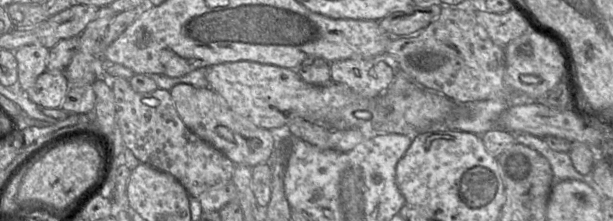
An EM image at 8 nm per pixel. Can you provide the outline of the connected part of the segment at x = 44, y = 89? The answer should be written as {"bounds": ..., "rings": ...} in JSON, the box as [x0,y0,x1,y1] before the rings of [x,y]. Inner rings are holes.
{"bounds":[25,71,69,108],"rings":[[[45,71],[25,93],[41,108],[59,108],[68,87],[69,82],[64,72]]]}

